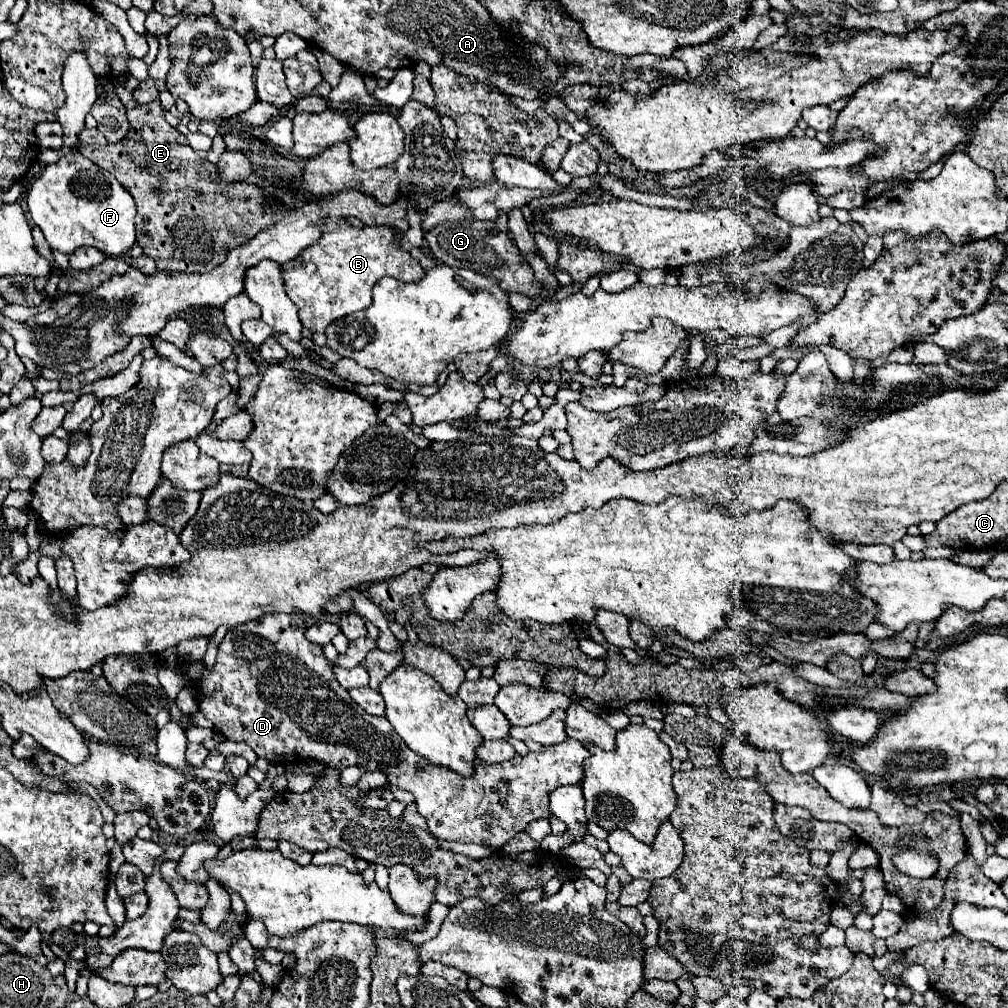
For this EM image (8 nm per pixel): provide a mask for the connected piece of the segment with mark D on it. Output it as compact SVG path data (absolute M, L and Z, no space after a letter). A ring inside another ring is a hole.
M302 613L290 615L262 615L252 623L232 627L222 643L218 645L218 657L212 669L202 669L202 679L198 679L192 689L198 691L198 709L206 719L214 723L214 729L230 741L248 743L258 757L278 765L296 765L296 761L320 759L326 767L344 769L348 765L364 767L366 771L382 771L388 775L390 785L398 785L416 797L418 813L426 819L428 831L444 841L476 843L490 849L502 849L514 835L524 831L530 821L550 819L550 791L562 785L578 785L584 779L584 759L590 755L588 749L566 739L558 745L544 745L544 751L530 751L526 755L516 755L502 763L478 763L476 773L466 779L454 775L450 769L436 767L430 761L416 755L404 739L396 733L386 717L366 715L356 703L352 703L348 691L336 681L332 665L322 653L322 647L310 643L306 637L306 617Z

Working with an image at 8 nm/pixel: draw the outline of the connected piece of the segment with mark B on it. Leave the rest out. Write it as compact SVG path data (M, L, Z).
M326 217L322 219L322 223L318 223L318 227L322 231L322 237L300 253L302 265L282 271L284 291L298 307L302 325L310 329L312 333L324 331L332 321L340 317L346 317L346 315L352 315L356 311L368 308L372 303L372 287L378 283L378 279L388 275L400 281L414 281L424 275L424 269L420 267L420 263L412 259L408 251L402 251L398 243L394 243L394 235L398 233L394 227L388 227L388 225L352 227L344 219L338 219L338 217Z

